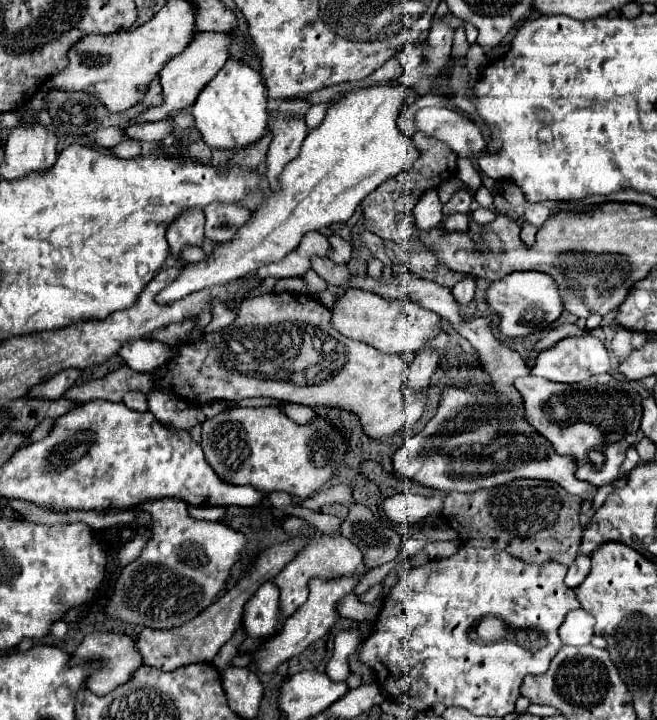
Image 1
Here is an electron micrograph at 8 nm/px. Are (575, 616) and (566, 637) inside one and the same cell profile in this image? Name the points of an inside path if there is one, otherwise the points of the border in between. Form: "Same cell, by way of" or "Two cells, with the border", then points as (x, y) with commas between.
Same cell, by way of (570, 627)

